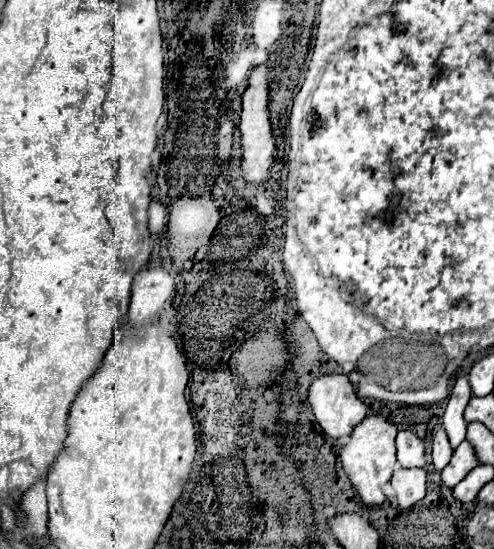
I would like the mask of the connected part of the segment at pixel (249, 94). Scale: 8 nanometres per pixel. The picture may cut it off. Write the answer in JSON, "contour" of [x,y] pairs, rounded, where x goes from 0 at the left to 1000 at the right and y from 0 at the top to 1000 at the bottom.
{"contour":[[[528,117],[512,128],[504,142],[504,160],[492,171],[492,204],[488,204],[488,270],[492,270],[492,324],[512,335],[532,335],[549,317],[553,299],[553,277],[557,277],[557,251],[549,248],[549,226],[545,226],[545,142],[553,128],[545,117]]]}

